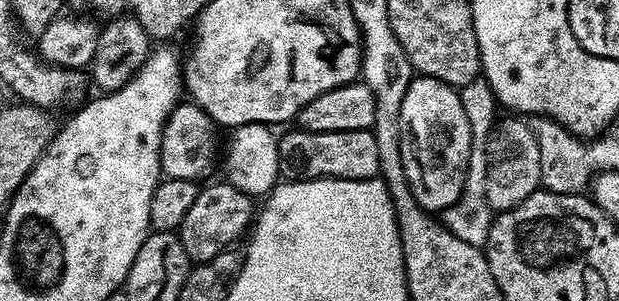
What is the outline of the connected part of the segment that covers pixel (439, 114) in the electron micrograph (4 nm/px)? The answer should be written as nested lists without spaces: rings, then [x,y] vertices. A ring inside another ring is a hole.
[[[415,76],[400,107],[400,151],[410,190],[420,208],[431,215],[438,215],[460,199],[469,166],[470,148],[475,142],[476,137],[469,126],[468,116],[465,115],[459,90],[435,77]]]

